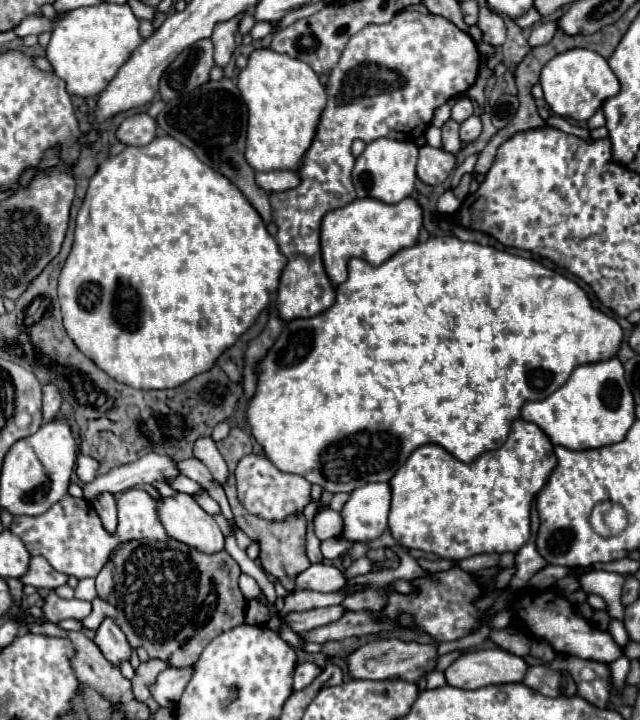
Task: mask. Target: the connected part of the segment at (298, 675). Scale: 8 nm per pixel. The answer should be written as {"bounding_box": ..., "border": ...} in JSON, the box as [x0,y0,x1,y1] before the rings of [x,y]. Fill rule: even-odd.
{"bounding_box":[293,662,321,690],"border":[[[311,662],[297,664],[297,668],[295,668],[295,684],[293,684],[293,688],[295,688],[295,690],[303,690],[303,688],[307,688],[307,686],[319,676],[319,672],[321,672],[321,668],[315,666],[315,664],[311,664]]]}

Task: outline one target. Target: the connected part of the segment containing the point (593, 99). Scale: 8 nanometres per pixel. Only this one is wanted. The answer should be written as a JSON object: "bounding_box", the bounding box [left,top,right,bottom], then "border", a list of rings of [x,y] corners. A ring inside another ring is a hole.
{"bounding_box":[541,48,619,122],"border":[[[573,48],[549,60],[541,70],[541,86],[547,104],[555,114],[579,122],[589,120],[607,98],[619,92],[619,80],[613,74],[609,62],[601,54],[585,48]]]}

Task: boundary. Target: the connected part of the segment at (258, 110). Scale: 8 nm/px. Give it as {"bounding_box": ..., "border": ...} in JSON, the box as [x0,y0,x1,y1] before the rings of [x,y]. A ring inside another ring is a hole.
{"bounding_box":[237,48,327,170],"border":[[[257,48],[239,72],[237,88],[249,110],[247,162],[255,170],[297,170],[315,136],[319,114],[325,108],[327,96],[319,76],[301,60],[271,48]]]}

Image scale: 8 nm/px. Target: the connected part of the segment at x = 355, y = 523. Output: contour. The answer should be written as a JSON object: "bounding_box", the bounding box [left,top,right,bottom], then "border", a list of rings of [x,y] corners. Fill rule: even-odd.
{"bounding_box":[341,482,391,542],"border":[[[387,482],[365,484],[351,492],[341,510],[343,532],[349,542],[371,542],[387,528],[387,514],[391,504],[391,490]]]}

